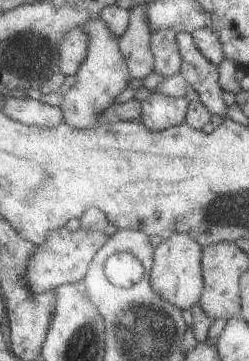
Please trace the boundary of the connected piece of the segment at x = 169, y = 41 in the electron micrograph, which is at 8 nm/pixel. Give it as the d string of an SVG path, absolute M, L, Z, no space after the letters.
M163 28L151 36L150 46L155 58L154 73L169 77L181 69L182 55L175 42L177 34L174 29Z

